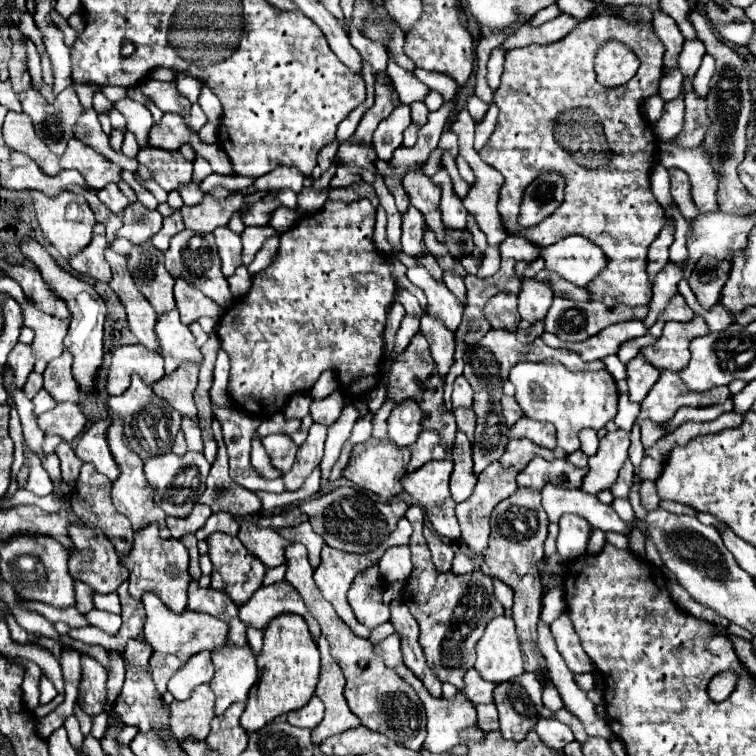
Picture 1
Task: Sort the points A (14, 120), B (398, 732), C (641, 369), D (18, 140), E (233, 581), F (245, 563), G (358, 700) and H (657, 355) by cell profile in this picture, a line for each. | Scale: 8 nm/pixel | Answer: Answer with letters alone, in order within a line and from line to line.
A D
B G
C
E F
H

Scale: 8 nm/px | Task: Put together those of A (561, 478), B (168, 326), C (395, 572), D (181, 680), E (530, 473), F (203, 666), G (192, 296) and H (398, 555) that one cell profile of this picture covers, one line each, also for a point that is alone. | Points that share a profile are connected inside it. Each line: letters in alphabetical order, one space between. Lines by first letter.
A E
B
C H
D F
G

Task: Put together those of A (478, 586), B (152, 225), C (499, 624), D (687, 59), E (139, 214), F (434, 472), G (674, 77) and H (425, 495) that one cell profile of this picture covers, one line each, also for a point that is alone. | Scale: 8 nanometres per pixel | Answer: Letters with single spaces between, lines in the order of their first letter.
A
B E
C
D
F H
G

